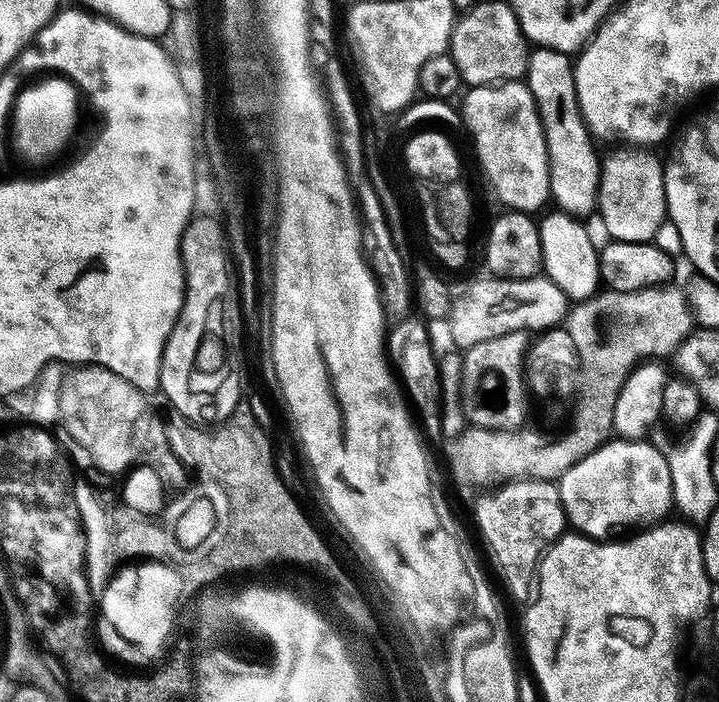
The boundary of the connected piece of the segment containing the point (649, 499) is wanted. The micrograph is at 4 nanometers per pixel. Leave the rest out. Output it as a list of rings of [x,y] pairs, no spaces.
[[[609,439],[598,450],[588,456],[583,456],[570,470],[559,477],[558,487],[564,515],[567,523],[572,524],[577,533],[590,536],[594,540],[607,541],[611,532],[619,528],[644,530],[655,526],[665,519],[669,511],[673,511],[672,503],[672,475],[668,465],[668,457],[659,452],[654,445],[644,440]]]

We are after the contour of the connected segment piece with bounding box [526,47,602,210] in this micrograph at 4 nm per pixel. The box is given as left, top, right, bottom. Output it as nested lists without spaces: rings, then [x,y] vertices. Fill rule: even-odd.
[[[537,47],[528,58],[528,75],[526,83],[536,103],[540,121],[544,127],[544,137],[548,147],[548,187],[553,201],[557,200],[559,207],[564,210],[576,210],[580,204],[580,196],[595,197],[600,190],[600,174],[602,160],[596,157],[596,148],[592,145],[593,133],[584,116],[580,112],[580,103],[576,93],[576,69],[567,52],[556,52],[552,48]]]

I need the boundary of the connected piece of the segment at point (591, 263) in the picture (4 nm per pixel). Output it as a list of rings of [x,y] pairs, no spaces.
[[[555,210],[539,221],[540,241],[544,255],[543,275],[547,276],[567,294],[569,301],[579,302],[595,296],[601,287],[600,253],[592,245],[592,236],[575,220],[575,215],[564,210]]]

